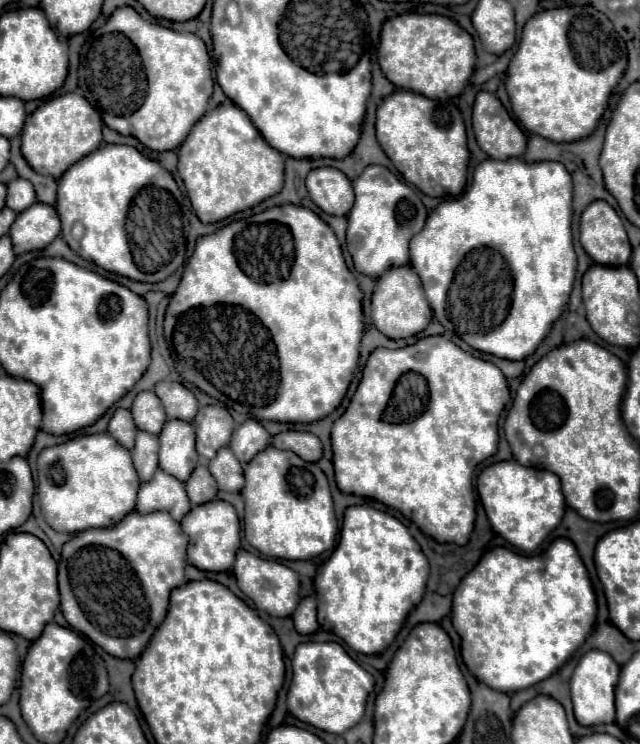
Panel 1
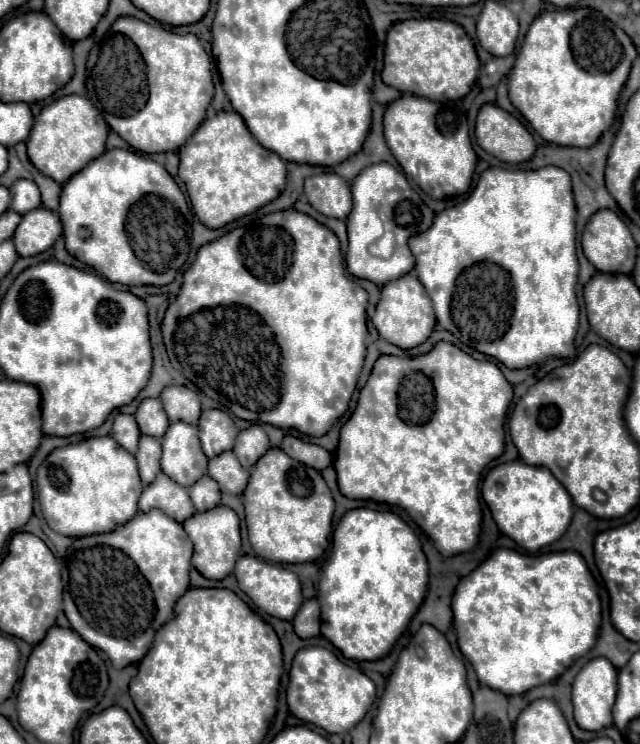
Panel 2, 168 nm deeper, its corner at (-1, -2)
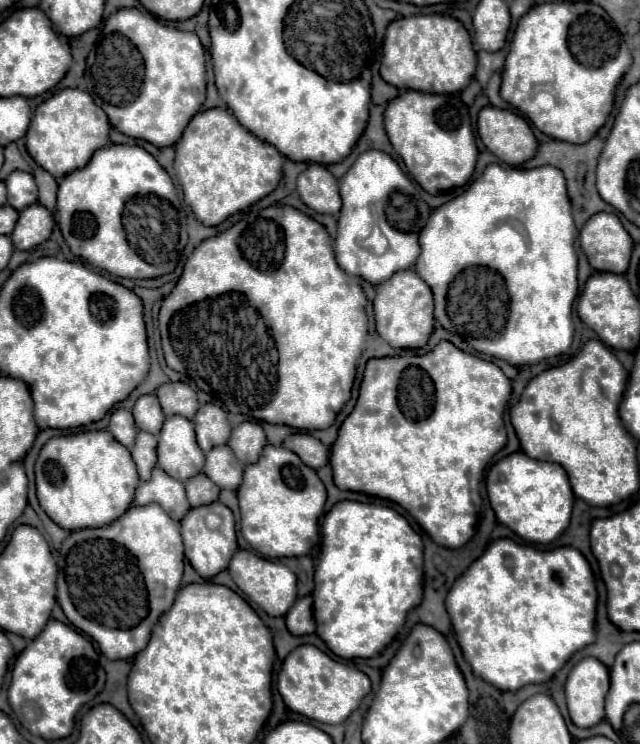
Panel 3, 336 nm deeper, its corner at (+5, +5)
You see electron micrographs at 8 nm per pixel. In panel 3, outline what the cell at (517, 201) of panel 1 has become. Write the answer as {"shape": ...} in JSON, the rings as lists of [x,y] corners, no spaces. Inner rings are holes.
{"shape":[[[498,164],[486,166],[484,174],[474,180],[468,190],[454,200],[438,206],[432,210],[426,226],[420,232],[420,256],[416,260],[416,272],[418,276],[430,286],[434,294],[434,318],[448,330],[460,334],[460,338],[470,344],[474,350],[484,352],[494,358],[502,358],[508,364],[534,364],[550,356],[558,356],[566,352],[572,344],[572,334],[574,334],[574,324],[572,324],[572,304],[578,292],[578,280],[576,280],[576,266],[578,266],[578,256],[574,252],[574,220],[572,220],[572,210],[570,210],[570,200],[566,194],[566,180],[564,174],[554,168],[554,166],[540,166],[540,168],[502,168]]]}

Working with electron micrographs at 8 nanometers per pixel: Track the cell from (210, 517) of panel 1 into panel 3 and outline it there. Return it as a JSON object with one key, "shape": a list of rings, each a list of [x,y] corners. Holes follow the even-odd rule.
{"shape":[[[220,502],[190,508],[190,512],[182,518],[182,538],[184,538],[186,558],[190,560],[194,570],[204,578],[216,576],[218,572],[228,568],[232,554],[238,550],[232,510]]]}

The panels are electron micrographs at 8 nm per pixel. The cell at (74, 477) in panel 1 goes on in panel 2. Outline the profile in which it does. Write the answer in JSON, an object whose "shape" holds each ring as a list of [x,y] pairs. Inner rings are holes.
{"shape":[[[110,435],[90,437],[80,443],[54,449],[38,467],[38,501],[52,531],[68,537],[84,537],[114,531],[138,513],[142,481],[134,455],[124,451]]]}

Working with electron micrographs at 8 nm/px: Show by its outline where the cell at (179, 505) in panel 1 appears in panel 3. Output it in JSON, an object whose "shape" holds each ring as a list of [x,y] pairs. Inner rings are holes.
{"shape":[[[158,466],[152,470],[152,478],[148,482],[140,482],[134,496],[134,504],[138,506],[152,502],[160,504],[172,520],[180,520],[190,510],[184,484],[162,472]]]}

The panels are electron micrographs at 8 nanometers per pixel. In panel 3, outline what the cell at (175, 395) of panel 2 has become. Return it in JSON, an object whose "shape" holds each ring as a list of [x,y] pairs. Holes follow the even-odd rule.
{"shape":[[[166,382],[156,390],[156,396],[166,416],[180,414],[180,416],[186,416],[188,420],[194,420],[194,414],[198,410],[198,398],[188,384]]]}

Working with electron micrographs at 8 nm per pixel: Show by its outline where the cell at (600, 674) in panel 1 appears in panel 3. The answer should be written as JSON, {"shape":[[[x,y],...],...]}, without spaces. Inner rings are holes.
{"shape":[[[582,658],[566,680],[566,702],[570,718],[580,728],[604,720],[604,698],[610,688],[608,668],[598,658]]]}

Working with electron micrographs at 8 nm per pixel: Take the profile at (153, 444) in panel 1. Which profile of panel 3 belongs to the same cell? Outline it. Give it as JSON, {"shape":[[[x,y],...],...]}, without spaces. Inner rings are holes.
{"shape":[[[138,432],[136,444],[132,448],[132,458],[136,462],[140,480],[150,480],[150,472],[156,466],[156,444],[158,438],[150,432]]]}

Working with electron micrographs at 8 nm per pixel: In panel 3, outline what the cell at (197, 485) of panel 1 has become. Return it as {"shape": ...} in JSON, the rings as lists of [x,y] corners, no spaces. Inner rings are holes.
{"shape":[[[206,474],[192,476],[184,486],[186,486],[186,494],[188,494],[188,500],[190,500],[192,508],[218,500],[220,488]]]}

